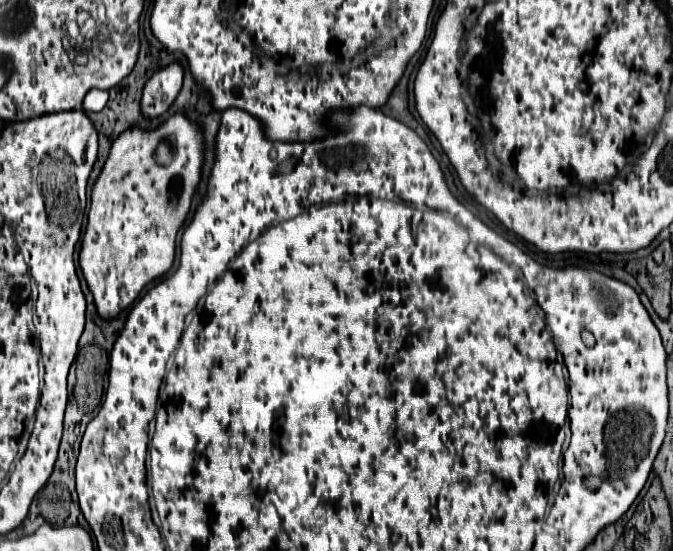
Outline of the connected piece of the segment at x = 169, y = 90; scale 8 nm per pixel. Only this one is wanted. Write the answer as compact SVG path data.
M174 61L148 79L142 95L142 111L146 117L158 117L172 105L182 87L182 77L184 67Z

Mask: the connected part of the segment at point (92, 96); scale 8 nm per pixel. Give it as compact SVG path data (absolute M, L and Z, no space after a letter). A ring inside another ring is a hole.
M94 89L88 91L86 99L84 99L84 111L92 113L92 111L102 111L108 103L108 91L106 89Z

